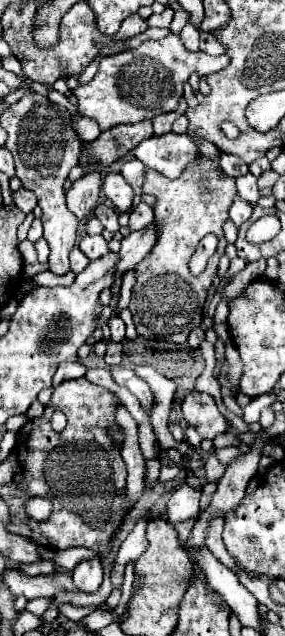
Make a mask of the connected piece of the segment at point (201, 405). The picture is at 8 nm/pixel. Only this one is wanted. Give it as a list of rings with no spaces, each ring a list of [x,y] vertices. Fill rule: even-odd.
[[[196,390],[186,394],[182,398],[182,414],[184,414],[184,420],[188,424],[196,426],[196,430],[202,438],[212,440],[214,436],[232,430],[232,426],[220,414],[216,400],[210,394],[202,394]]]

